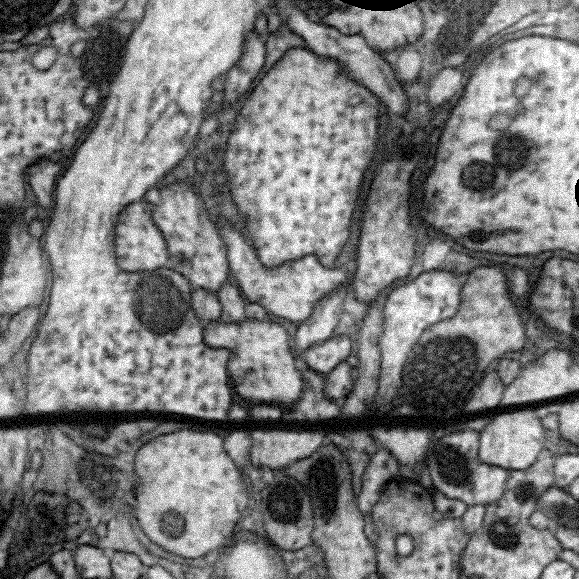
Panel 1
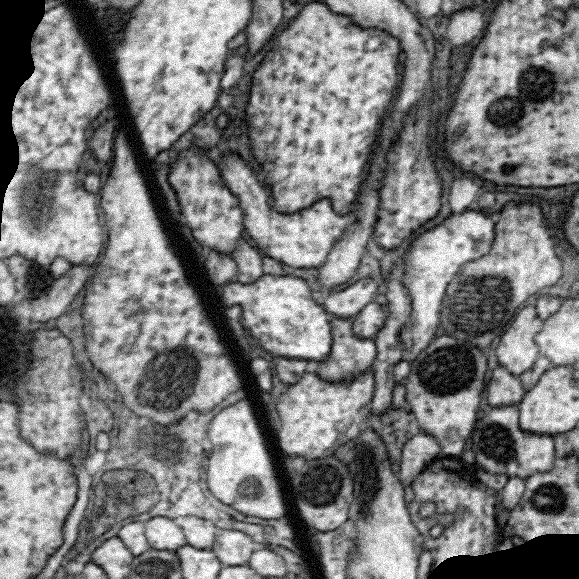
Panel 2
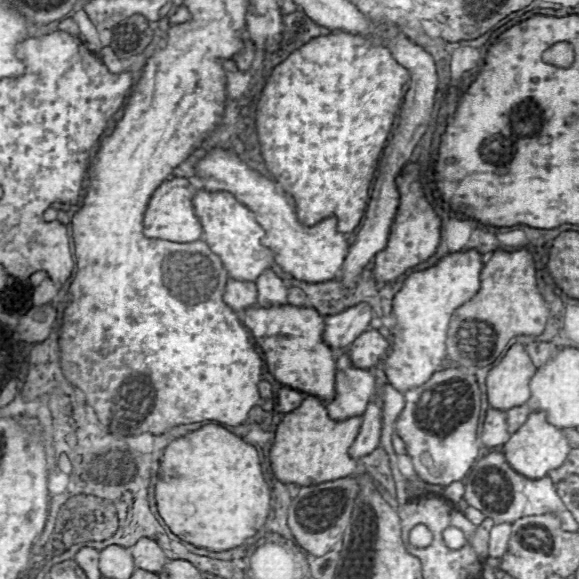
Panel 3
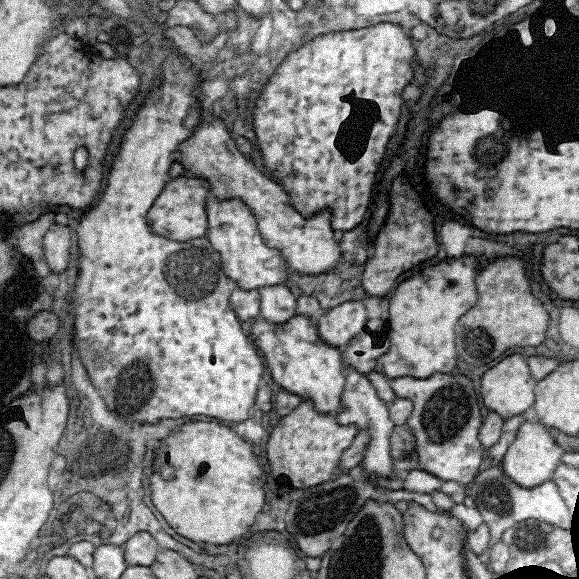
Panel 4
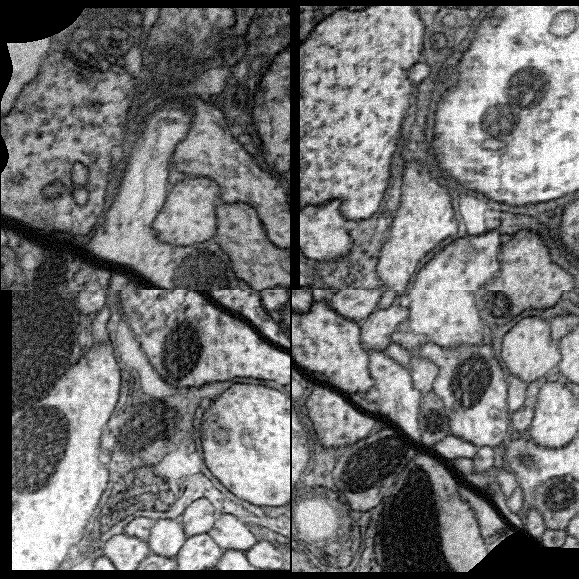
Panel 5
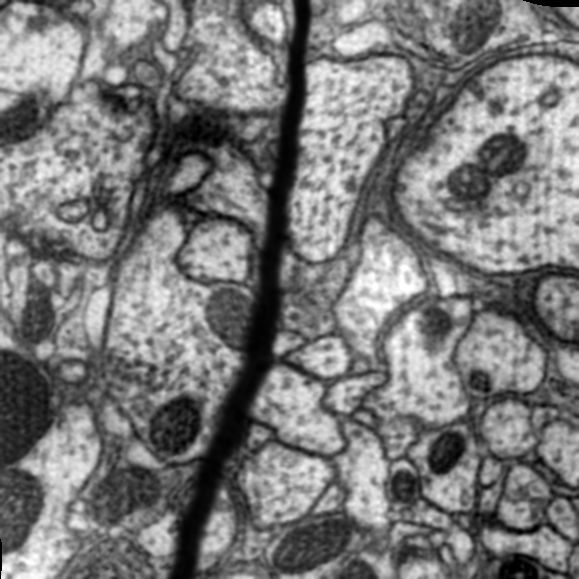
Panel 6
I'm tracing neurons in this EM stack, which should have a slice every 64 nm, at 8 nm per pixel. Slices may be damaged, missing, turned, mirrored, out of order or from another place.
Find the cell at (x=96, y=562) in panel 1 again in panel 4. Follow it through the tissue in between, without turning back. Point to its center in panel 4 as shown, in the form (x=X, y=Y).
(x=109, y=561)

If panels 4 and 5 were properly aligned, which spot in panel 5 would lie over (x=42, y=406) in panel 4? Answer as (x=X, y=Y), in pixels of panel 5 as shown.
(x=92, y=383)

